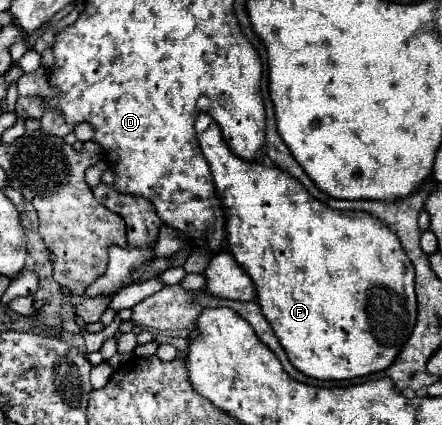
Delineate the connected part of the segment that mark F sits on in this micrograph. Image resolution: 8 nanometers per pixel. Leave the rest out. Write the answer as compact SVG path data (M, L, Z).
M201 114L195 122L195 130L197 130L197 138L199 138L199 146L211 166L211 174L215 178L217 184L217 196L223 204L225 210L225 222L227 222L227 250L233 254L233 258L245 268L245 272L251 276L255 288L257 288L257 300L263 308L263 314L267 316L269 324L275 328L275 336L281 340L287 358L291 360L291 364L317 380L349 380L349 378L357 378L357 376L367 376L379 370L387 370L395 356L401 352L401 348L405 346L415 320L417 320L417 300L415 300L415 270L407 268L407 254L403 252L399 240L395 240L395 234L385 226L379 224L377 220L371 220L365 212L337 212L331 210L327 204L317 202L293 176L287 176L287 172L281 172L275 166L267 166L267 164L247 164L245 160L237 160L237 156L227 150L223 136L219 132L219 126L215 124L215 120L209 114Z

